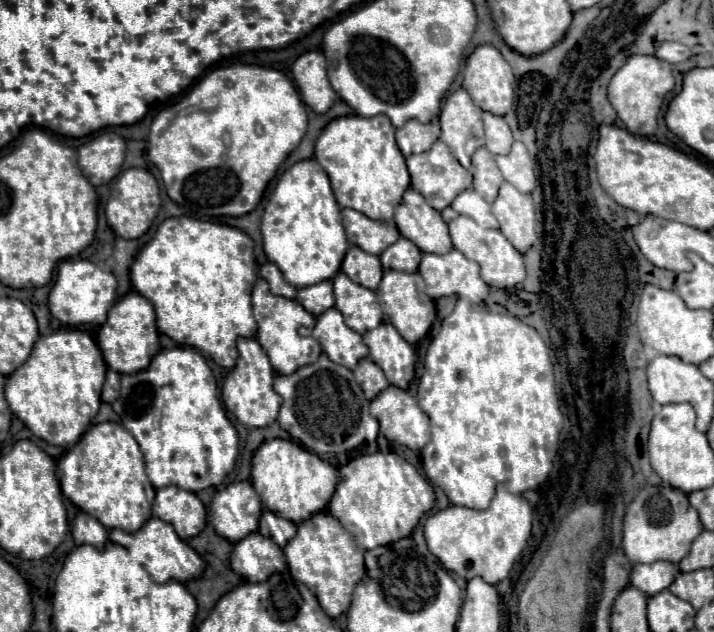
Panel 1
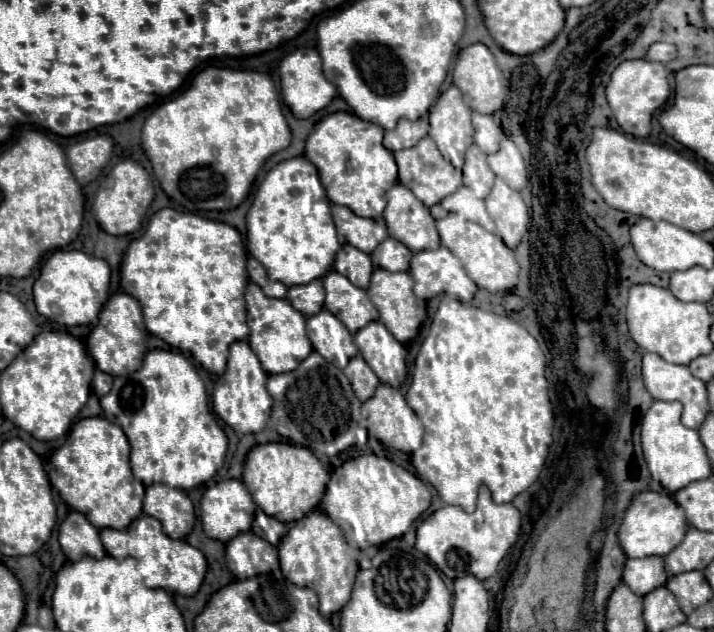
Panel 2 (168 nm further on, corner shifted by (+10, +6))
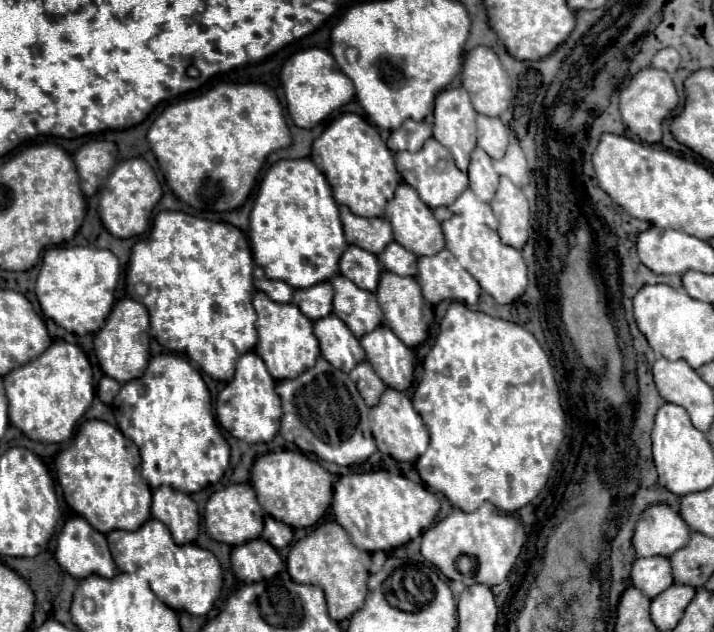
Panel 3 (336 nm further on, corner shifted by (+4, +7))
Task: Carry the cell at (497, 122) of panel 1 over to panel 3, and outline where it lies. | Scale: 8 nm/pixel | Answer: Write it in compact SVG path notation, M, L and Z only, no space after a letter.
M478 115L478 147L482 147L492 159L502 159L510 143L510 129L498 117Z

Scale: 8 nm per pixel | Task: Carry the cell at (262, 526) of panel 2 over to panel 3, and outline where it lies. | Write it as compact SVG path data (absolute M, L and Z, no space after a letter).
M266 517L262 539L266 539L276 549L286 547L292 541L292 527L288 527L282 521L276 521L272 517Z

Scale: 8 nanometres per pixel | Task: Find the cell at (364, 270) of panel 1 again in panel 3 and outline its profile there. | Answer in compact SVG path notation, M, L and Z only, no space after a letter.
M350 245L340 257L340 275L348 277L354 285L366 291L376 291L380 277L380 263L376 255Z

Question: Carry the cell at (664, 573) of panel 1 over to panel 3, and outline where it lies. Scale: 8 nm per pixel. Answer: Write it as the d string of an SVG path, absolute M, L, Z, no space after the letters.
M668 557L636 559L630 579L636 589L640 589L646 597L654 599L672 585L672 567Z

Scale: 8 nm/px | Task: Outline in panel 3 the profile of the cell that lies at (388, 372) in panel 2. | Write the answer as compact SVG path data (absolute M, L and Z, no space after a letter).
M386 325L376 327L360 339L366 361L374 367L386 387L406 391L414 381L415 354Z

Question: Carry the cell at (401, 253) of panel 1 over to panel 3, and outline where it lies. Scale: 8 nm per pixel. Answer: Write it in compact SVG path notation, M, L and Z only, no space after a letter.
M396 241L388 243L388 247L378 255L378 261L384 265L386 271L392 271L396 275L410 275L414 277L418 273L416 269L416 255L398 245Z

